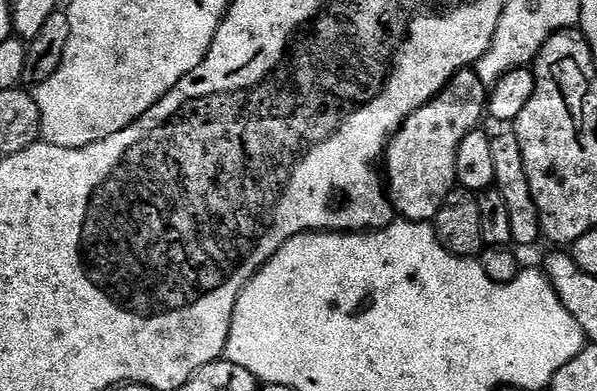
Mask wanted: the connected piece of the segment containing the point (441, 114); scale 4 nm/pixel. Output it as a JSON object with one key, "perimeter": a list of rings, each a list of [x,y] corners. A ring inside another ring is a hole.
{"perimeter":[[[475,69],[459,70],[436,97],[420,111],[419,116],[404,123],[388,139],[382,159],[386,171],[386,193],[401,219],[409,222],[431,223],[438,216],[446,196],[457,189],[456,161],[462,136],[470,136],[485,121],[488,90],[478,80]],[[420,117],[428,118],[423,122]]]}

